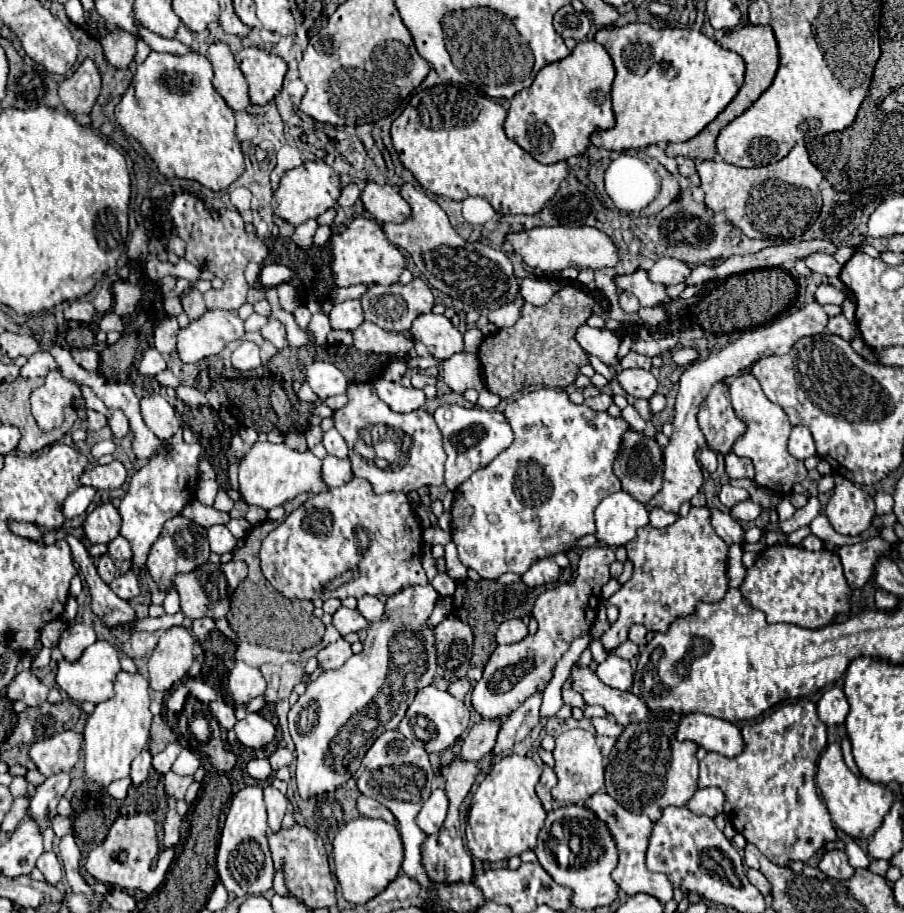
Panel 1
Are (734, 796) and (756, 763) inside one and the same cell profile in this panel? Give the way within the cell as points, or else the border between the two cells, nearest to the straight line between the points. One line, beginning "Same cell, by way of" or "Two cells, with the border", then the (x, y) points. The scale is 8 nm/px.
Same cell, by way of (747, 776)

